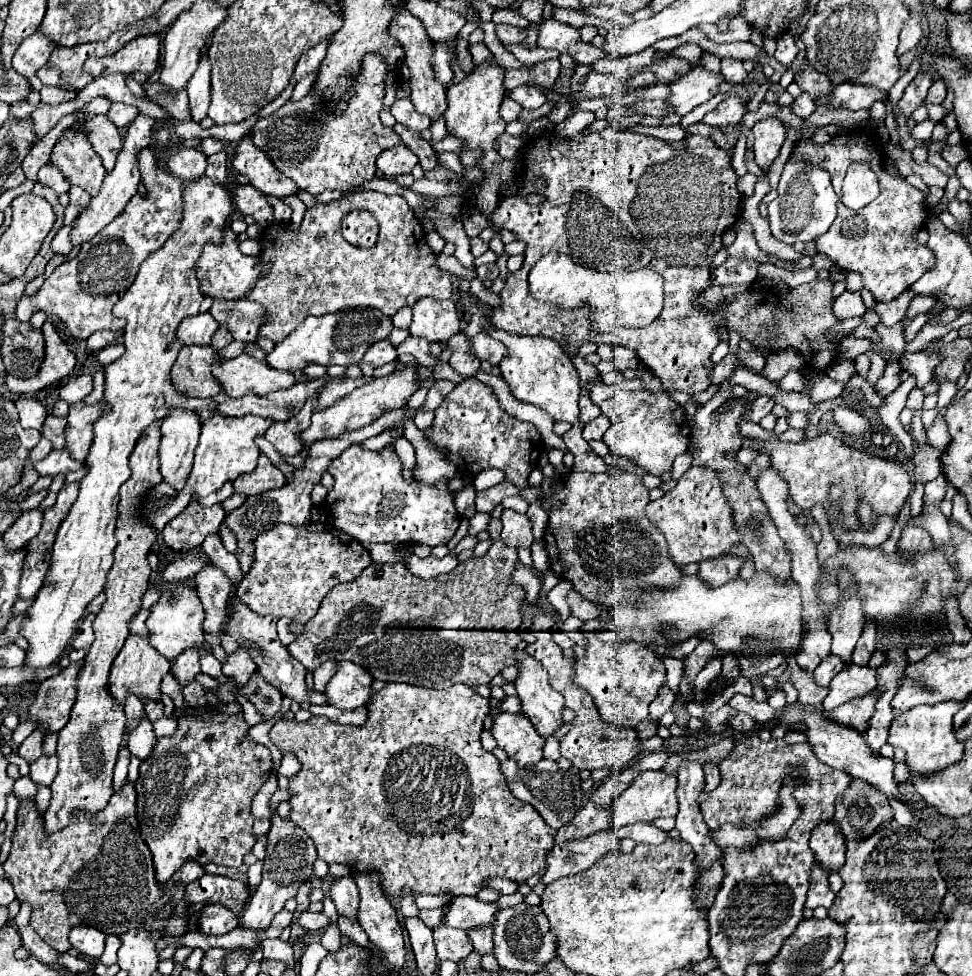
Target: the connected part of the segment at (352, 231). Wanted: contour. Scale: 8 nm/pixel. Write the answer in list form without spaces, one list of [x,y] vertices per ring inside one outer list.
[[[351,211],[343,219],[341,233],[351,245],[373,247],[377,243],[379,225],[377,225],[377,221],[375,221],[375,217],[371,213],[367,213],[367,211]]]

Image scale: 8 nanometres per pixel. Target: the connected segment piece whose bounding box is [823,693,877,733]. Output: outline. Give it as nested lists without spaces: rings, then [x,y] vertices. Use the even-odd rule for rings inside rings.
[[[867,693],[865,697],[857,697],[857,701],[849,701],[833,709],[833,713],[823,713],[823,717],[827,717],[837,725],[845,725],[857,733],[865,733],[875,713],[875,703],[877,703],[877,693]]]

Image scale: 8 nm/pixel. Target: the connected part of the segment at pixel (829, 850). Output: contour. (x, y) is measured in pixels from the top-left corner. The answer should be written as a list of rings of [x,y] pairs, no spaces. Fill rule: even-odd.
[[[833,819],[815,825],[809,845],[827,871],[839,871],[845,865],[845,837]]]

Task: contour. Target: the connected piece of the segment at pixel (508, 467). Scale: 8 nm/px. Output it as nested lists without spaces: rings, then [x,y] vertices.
[[[477,379],[465,381],[449,393],[449,397],[435,411],[435,423],[425,431],[425,435],[451,463],[457,465],[460,472],[472,474],[467,469],[470,459],[480,466],[477,473],[485,469],[501,469],[505,479],[519,487],[527,487],[527,477],[545,449],[539,429],[533,423],[519,421],[501,409],[493,387],[479,383]]]

